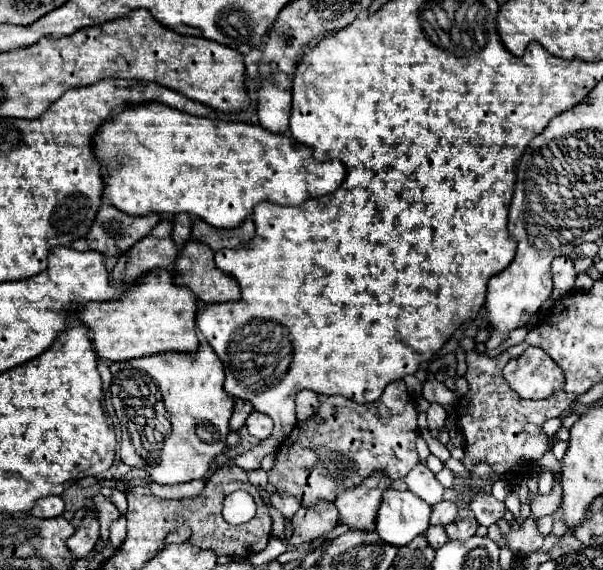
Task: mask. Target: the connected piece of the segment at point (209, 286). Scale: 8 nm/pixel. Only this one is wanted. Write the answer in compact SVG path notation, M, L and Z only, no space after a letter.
M196 240L182 246L176 266L174 284L190 288L202 302L228 302L240 298L238 282L214 266L214 252Z

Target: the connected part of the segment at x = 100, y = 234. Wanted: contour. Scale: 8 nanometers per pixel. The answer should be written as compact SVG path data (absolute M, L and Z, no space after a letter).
M102 204L90 232L86 234L90 250L102 256L120 256L132 248L138 240L150 234L158 224L158 214L128 216L110 204Z

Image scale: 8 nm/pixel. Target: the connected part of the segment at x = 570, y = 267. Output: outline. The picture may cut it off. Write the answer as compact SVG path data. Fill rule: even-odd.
M558 256L551 264L554 300L575 291L576 270L574 262L568 256Z

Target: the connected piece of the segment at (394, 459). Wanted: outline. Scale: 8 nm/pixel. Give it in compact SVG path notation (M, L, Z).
M402 380L390 382L384 388L384 394L374 404L356 404L344 396L318 396L320 410L306 422L298 422L292 434L280 444L276 454L276 464L268 472L268 480L276 486L278 492L288 492L296 496L302 506L310 508L318 500L334 502L340 492L356 488L374 472L382 472L390 482L404 478L412 466L418 464L418 454L414 442L418 438L416 408L410 398L406 384Z

